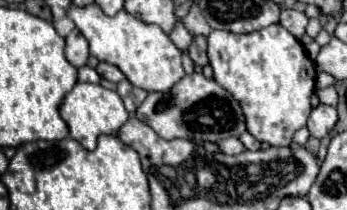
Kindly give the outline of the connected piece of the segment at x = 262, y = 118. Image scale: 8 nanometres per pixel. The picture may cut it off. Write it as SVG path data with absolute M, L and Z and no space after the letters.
M280 24L250 34L212 30L208 60L214 68L214 80L240 102L248 132L270 146L290 146L292 134L306 126L316 82L314 62L302 44Z

